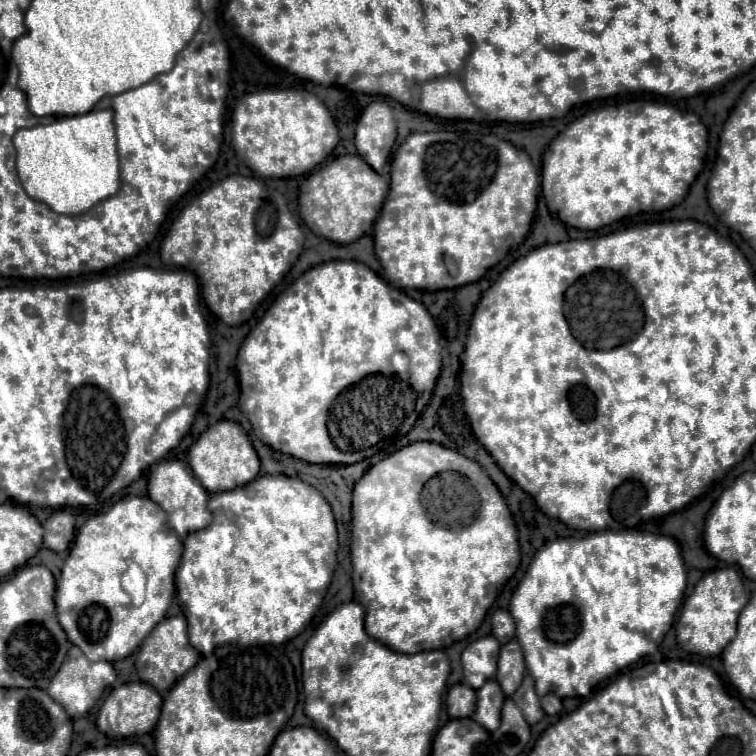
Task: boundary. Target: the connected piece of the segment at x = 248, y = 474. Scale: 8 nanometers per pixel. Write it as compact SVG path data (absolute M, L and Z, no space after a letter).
M232 420L212 424L188 450L188 464L208 492L224 492L248 484L260 474L260 460L242 428Z

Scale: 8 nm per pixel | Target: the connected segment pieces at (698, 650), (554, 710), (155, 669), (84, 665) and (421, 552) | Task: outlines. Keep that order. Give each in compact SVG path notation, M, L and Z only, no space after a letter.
M728 566L708 572L682 606L676 624L678 644L684 650L700 656L720 656L732 636L736 636L736 620L744 610L744 604L748 604L748 594L736 568Z
M546 694L542 698L542 708L544 708L544 712L548 716L554 716L554 714L558 714L562 710L562 700L558 696L554 696L554 694Z
M170 616L170 618L164 618L152 630L152 634L142 642L136 658L136 670L146 684L154 686L158 692L166 692L196 662L198 662L198 652L194 654L194 648L188 642L188 628L186 628L184 616Z
M72 646L72 648L68 650L68 656L66 656L60 672L52 678L52 684L48 686L46 692L48 692L58 704L62 704L64 710L70 712L72 718L80 718L80 716L84 716L84 714L96 704L96 700L102 696L102 692L104 692L114 680L116 680L116 672L114 672L114 668L112 668L110 662L106 662L106 660L90 662L80 648Z
M414 442L374 464L354 486L352 496L352 582L354 600L366 610L366 632L396 648L424 652L448 648L474 632L504 582L520 564L512 514L496 484L478 462L436 442Z

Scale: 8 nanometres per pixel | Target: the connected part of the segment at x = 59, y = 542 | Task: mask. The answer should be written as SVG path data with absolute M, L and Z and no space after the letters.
M66 510L54 512L44 524L44 546L54 552L64 552L74 538L74 516Z

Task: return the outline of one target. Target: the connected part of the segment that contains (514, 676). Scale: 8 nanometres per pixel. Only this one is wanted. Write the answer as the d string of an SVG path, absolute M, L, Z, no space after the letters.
M510 640L500 648L500 658L498 658L498 674L496 680L502 686L506 696L512 696L516 688L522 684L524 678L524 656L522 648L516 640Z

